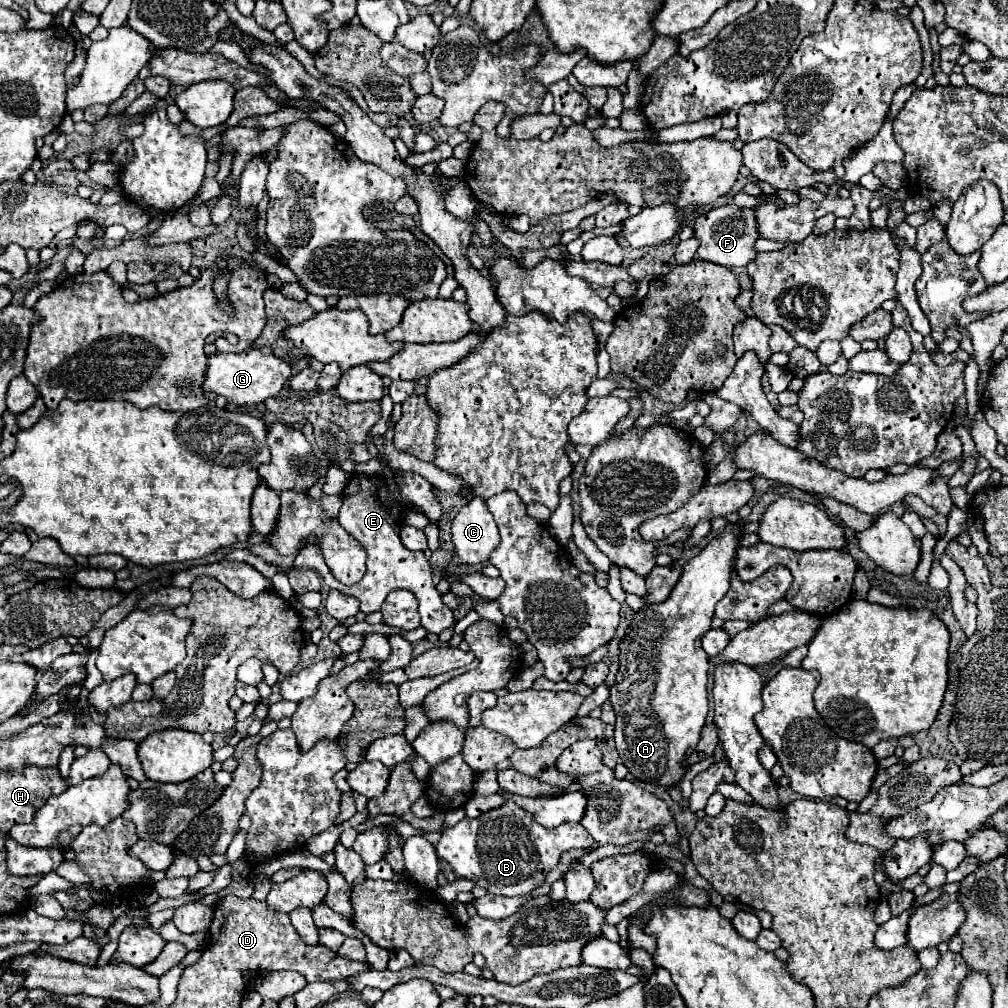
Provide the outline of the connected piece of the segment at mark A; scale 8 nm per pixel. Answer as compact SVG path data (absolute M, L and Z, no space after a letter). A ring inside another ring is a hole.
M723 530L715 540L711 540L699 556L683 566L681 578L673 588L671 596L663 604L645 604L633 614L631 626L627 628L619 644L619 672L615 684L611 686L611 704L617 714L615 722L615 746L621 762L629 772L643 780L661 786L673 786L685 774L685 758L695 750L699 742L701 728L707 716L707 672L709 656L701 648L701 638L711 628L711 618L715 604L729 590L729 572L733 568L735 550L739 548L739 530Z

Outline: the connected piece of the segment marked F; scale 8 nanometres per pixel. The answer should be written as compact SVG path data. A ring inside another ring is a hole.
M737 206L711 208L709 212L695 218L693 232L695 238L699 240L699 250L697 250L699 260L727 268L739 268L739 266L747 266L749 260L755 258L757 254L753 242L759 238L759 234L755 228L755 216L751 208L737 208Z

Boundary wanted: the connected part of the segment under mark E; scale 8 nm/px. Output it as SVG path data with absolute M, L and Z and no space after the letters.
M355 472L355 474L351 474L351 480L347 482L341 498L343 498L343 506L339 510L339 524L367 552L367 572L365 572L363 580L359 580L353 586L345 586L339 580L335 580L335 576L331 574L329 566L325 564L323 556L319 554L319 550L315 546L307 546L305 552L299 552L293 566L295 568L315 570L317 574L323 576L323 580L325 580L325 584L329 588L335 588L335 590L339 590L343 594L355 596L361 602L361 612L365 612L365 614L377 612L381 608L381 604L385 602L389 592L393 592L397 588L405 588L405 590L409 590L409 592L413 592L417 596L419 614L421 614L421 626L425 626L427 632L439 634L439 632L451 628L455 624L455 616L453 616L453 610L443 604L441 594L433 586L429 560L425 558L423 552L411 552L411 550L403 548L403 544L399 540L403 504L391 498L391 494L387 492L385 480L381 476L367 476L367 474Z

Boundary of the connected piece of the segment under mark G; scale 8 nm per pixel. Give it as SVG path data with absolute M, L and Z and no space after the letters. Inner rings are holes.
M269 346L249 348L241 354L215 352L207 356L203 390L213 392L217 396L225 396L231 404L249 406L249 404L259 404L259 402L265 402L267 398L277 396L289 378L291 378L291 366L285 360L273 356Z

